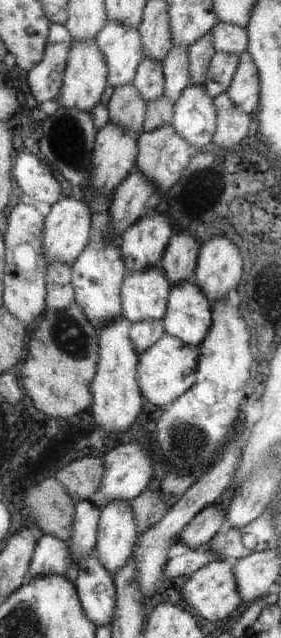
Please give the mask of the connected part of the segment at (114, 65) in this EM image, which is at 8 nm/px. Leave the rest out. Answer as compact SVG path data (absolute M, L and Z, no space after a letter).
M108 18L99 32L97 43L107 62L109 85L113 92L132 85L146 57L139 27Z

